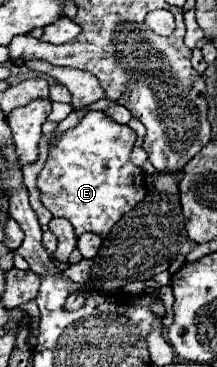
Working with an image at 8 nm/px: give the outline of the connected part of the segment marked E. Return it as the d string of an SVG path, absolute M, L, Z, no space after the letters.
M90 111L78 127L66 131L50 145L44 169L38 175L42 205L54 215L68 219L82 235L92 231L106 237L114 223L146 195L144 173L130 161L136 133L102 111Z

